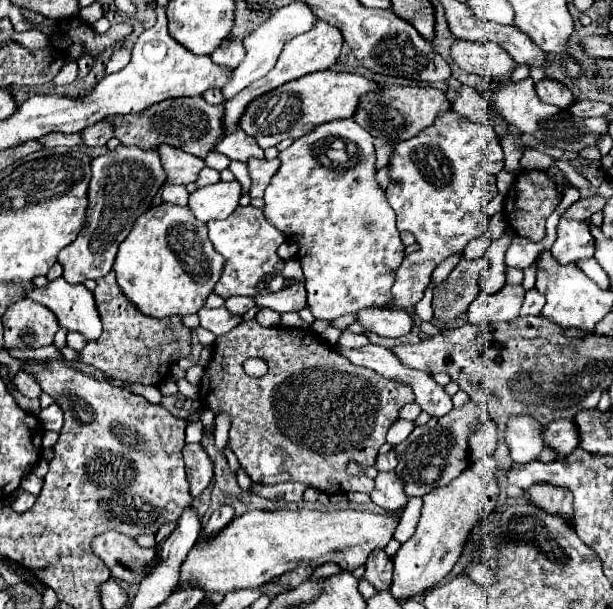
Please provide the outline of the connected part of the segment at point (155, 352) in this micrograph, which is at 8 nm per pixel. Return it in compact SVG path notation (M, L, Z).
M113 272L97 280L93 296L103 322L103 334L101 338L87 342L87 346L81 350L79 362L91 364L97 370L103 370L107 376L125 382L159 384L167 378L169 366L191 352L191 330L181 324L181 316L167 316L157 320L141 314L129 302L129 298L125 298Z

